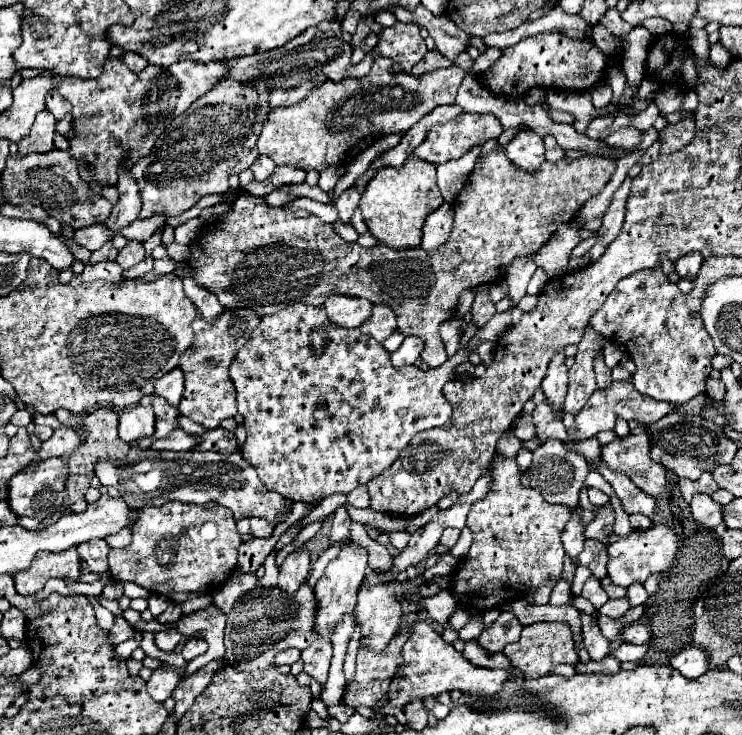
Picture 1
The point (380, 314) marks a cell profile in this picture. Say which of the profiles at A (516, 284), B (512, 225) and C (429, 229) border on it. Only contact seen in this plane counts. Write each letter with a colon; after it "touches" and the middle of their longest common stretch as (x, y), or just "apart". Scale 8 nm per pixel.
A: apart
B: touches (392, 311)
C: apart

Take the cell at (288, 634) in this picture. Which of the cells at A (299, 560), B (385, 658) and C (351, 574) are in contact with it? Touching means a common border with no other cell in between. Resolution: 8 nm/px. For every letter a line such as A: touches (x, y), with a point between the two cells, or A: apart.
A: touches (287, 591)
B: apart
C: touches (316, 612)

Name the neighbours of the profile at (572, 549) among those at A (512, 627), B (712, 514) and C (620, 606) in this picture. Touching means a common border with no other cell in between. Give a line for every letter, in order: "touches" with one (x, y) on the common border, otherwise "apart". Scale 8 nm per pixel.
A: apart
B: apart
C: apart

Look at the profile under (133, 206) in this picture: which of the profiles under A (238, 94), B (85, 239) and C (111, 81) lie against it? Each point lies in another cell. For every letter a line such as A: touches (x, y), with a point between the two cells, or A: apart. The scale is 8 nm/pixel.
A: touches (139, 196)
B: touches (108, 229)
C: touches (118, 174)

